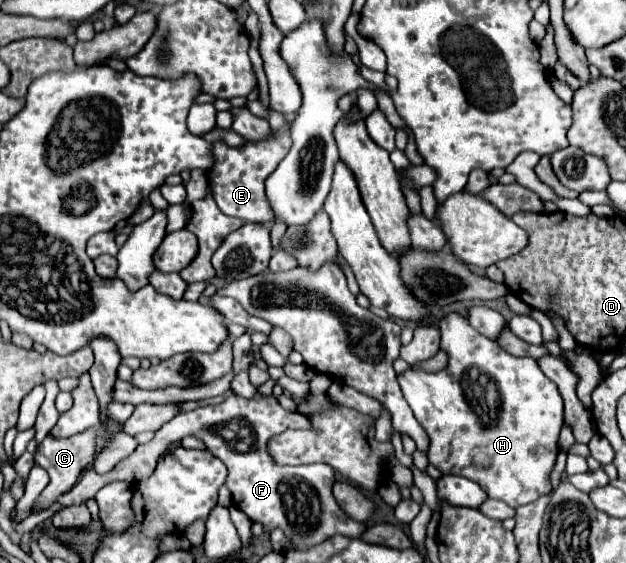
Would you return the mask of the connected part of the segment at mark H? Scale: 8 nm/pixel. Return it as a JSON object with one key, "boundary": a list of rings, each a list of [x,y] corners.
{"boundary":[[[448,314],[440,322],[442,350],[448,350],[448,366],[440,372],[408,368],[398,374],[398,384],[416,420],[430,438],[426,456],[442,474],[458,474],[474,480],[488,498],[502,500],[512,508],[530,504],[552,492],[550,472],[556,464],[558,434],[564,424],[564,404],[560,392],[544,378],[536,360],[518,358],[502,350],[494,340],[474,330],[460,314]]]}

